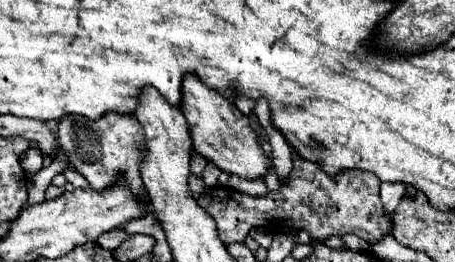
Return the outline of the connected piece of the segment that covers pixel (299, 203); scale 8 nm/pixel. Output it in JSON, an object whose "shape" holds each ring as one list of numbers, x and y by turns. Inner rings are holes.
{"shape":[[295,149,293,153,293,169,287,181,279,183,279,191,269,191,267,195,233,195,231,189,221,189,215,193,205,191,197,203,203,207,217,223,219,239,225,245,245,241,249,229,259,227,267,231,299,231,305,229,313,239,323,241,329,235,345,235,355,233,367,243,377,241,383,235,391,233,391,219,385,215,379,201,379,177,369,171,341,171,337,175,329,175,321,169,321,165,303,159]]}

